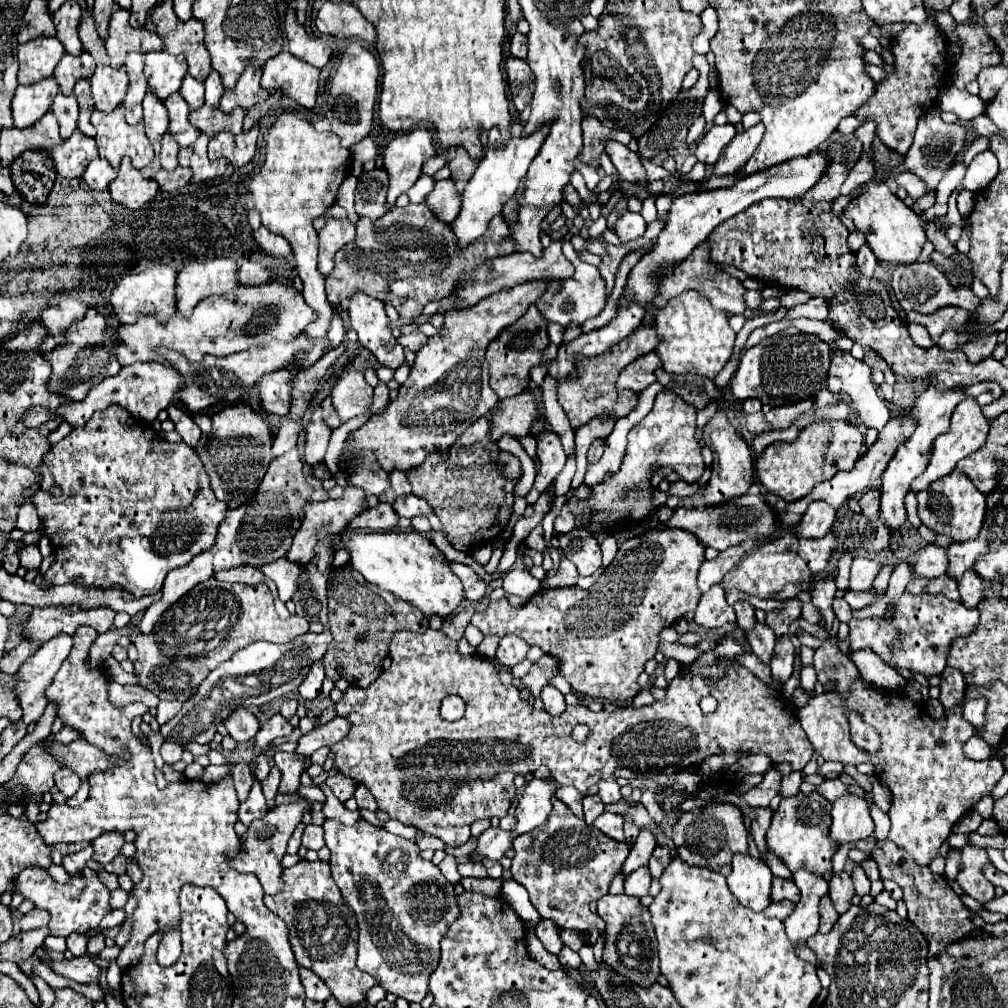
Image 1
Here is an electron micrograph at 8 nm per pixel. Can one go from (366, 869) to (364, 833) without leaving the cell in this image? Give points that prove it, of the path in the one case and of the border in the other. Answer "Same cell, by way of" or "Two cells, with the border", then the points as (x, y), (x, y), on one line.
Same cell, by way of (369, 851)

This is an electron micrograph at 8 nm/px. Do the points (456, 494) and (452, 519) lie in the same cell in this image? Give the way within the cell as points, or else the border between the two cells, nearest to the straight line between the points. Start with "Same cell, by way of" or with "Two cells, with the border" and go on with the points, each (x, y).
Same cell, by way of (453, 507)

